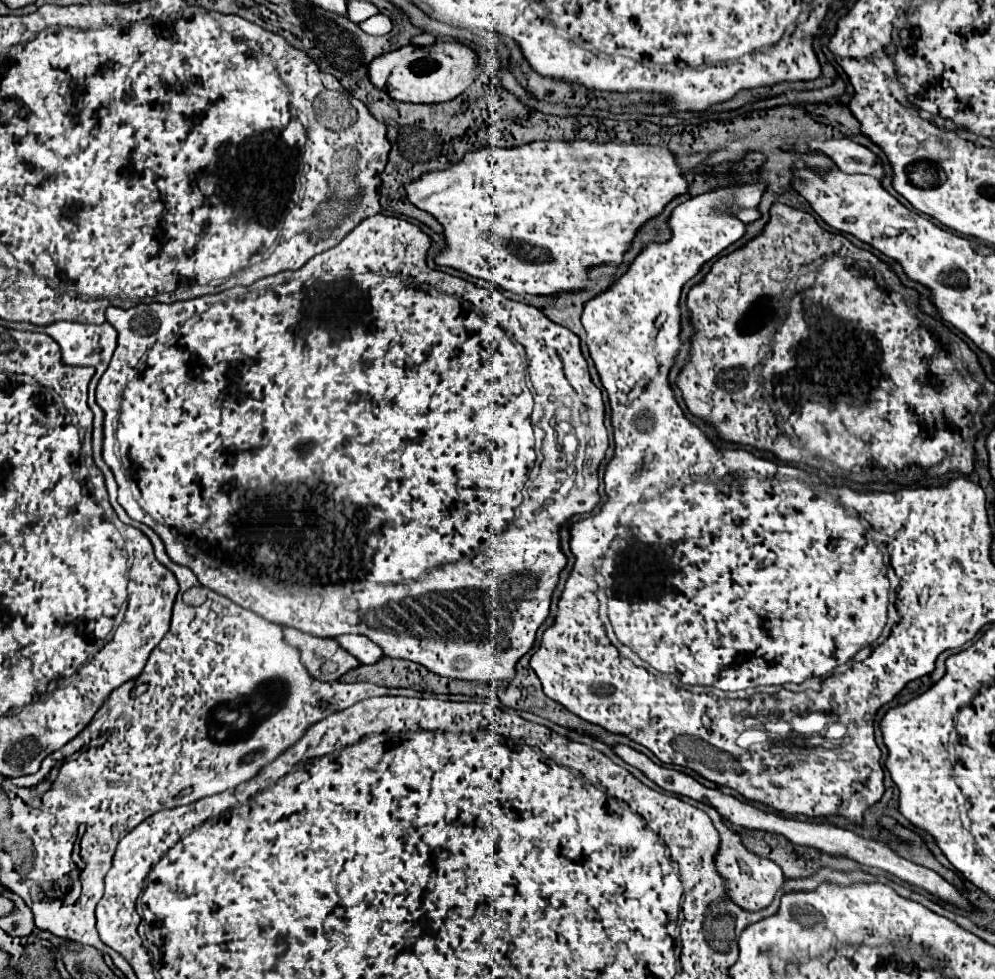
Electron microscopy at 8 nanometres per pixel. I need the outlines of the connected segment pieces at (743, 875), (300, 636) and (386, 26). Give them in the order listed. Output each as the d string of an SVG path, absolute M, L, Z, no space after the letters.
M701 804L701 806L703 806L705 814L711 818L713 826L715 826L717 832L719 832L719 850L717 850L717 854L715 854L713 864L715 864L717 874L721 876L721 880L723 880L723 884L725 884L725 888L727 888L727 896L729 896L739 908L749 910L749 912L757 912L757 910L767 908L767 906L773 902L777 890L779 890L781 884L783 884L783 874L781 874L779 866L775 866L775 864L773 864L771 860L767 860L767 858L759 858L759 856L751 854L751 852L741 844L741 838L721 822L721 816L719 816L711 806L705 806L705 804Z
M281 626L281 630L285 642L301 652L301 664L317 680L339 680L349 668L359 666L359 662L331 638L311 636L291 626Z
M375 14L375 16L371 16L371 18L363 20L363 22L359 22L359 28L361 28L363 32L367 32L367 34L380 36L388 34L393 26L391 20L387 16Z

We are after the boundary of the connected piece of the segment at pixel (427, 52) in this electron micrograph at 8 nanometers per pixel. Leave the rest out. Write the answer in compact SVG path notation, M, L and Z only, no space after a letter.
M435 42L431 46L407 44L399 50L385 52L367 64L367 74L377 90L387 92L397 102L433 104L459 96L477 76L475 52L459 42Z

